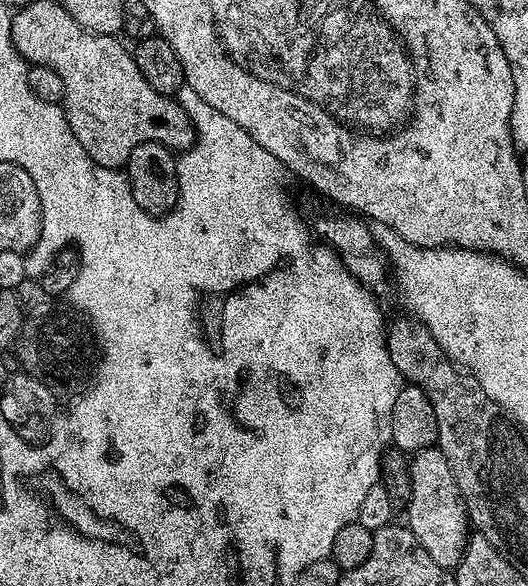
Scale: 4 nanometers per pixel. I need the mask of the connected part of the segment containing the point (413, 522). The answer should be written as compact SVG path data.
M437 446L423 451L413 452L410 465L410 497L405 504L405 526L420 541L424 553L436 561L436 565L447 569L457 568L466 548L466 541L472 531L469 515L466 513L466 502L452 477L448 457L438 450Z

